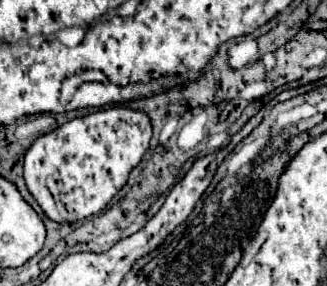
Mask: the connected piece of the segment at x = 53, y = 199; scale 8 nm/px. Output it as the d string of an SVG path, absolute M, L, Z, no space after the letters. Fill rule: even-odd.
M117 105L105 111L95 111L91 115L71 119L69 123L41 135L35 139L31 149L25 153L25 183L31 195L37 199L45 215L57 223L71 223L99 213L115 193L125 185L127 175L139 165L151 141L151 119L143 111L135 111L128 106Z

